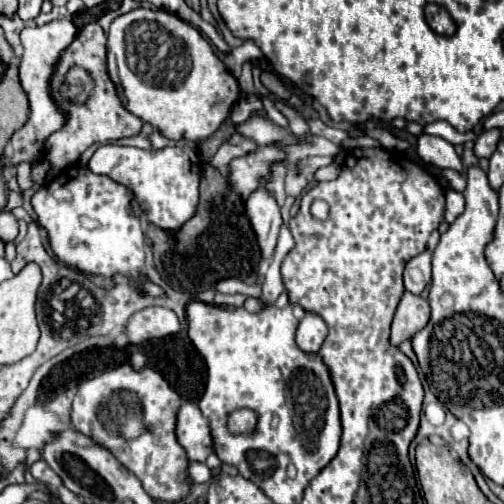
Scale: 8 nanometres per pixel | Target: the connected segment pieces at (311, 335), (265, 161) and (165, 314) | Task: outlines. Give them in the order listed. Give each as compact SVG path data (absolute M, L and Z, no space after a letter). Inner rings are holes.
M304 313L304 317L298 323L296 329L296 343L302 351L318 351L322 341L328 335L328 327L324 323L324 319L320 319L320 315L316 313Z
M258 147L254 153L234 159L230 173L232 187L240 193L242 199L248 199L248 195L260 185L260 177L268 177L270 165L282 157L284 153L274 147Z
M146 307L134 313L126 325L126 335L130 343L142 343L148 339L158 339L174 335L180 331L178 315L166 307Z

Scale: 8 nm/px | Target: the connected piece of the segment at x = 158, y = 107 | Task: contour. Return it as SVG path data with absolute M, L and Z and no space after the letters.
M138 7L114 19L106 35L108 73L112 81L122 89L124 107L142 121L160 129L160 133L168 139L204 141L222 125L222 121L230 115L232 105L240 97L238 81L224 67L224 61L214 53L208 39L202 37L194 25L182 21L170 11L152 11L146 7Z

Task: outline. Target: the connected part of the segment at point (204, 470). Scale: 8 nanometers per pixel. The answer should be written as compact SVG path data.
M190 463L188 473L190 473L190 477L192 477L194 483L212 481L212 473L210 473L210 469L206 467L206 463Z

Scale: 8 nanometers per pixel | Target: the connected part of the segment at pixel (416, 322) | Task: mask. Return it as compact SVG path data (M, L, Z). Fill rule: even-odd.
M404 291L400 305L396 309L394 321L392 321L392 345L400 345L406 339L412 339L420 329L426 327L430 319L430 305L428 299L414 295L410 291Z

